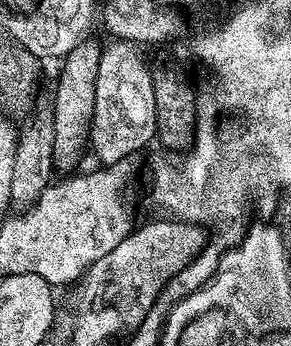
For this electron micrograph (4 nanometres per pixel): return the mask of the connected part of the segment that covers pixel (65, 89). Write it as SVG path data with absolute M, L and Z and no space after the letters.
M85 40L63 59L64 71L56 84L56 100L50 105L54 128L53 160L57 171L75 171L75 166L84 158L84 150L86 154L89 149L101 51L101 43Z

